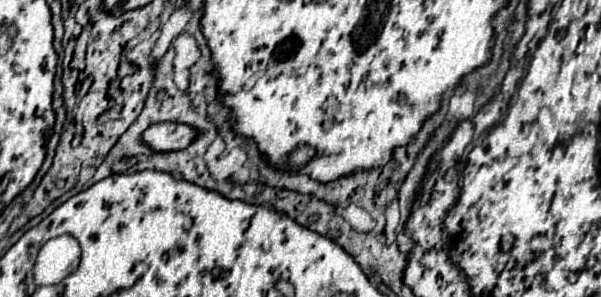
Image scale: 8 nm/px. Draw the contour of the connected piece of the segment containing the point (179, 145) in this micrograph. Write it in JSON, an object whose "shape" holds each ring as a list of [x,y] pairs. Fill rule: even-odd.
{"shape":[[[152,124],[144,130],[142,142],[154,152],[184,150],[196,138],[196,130],[188,124]]]}

